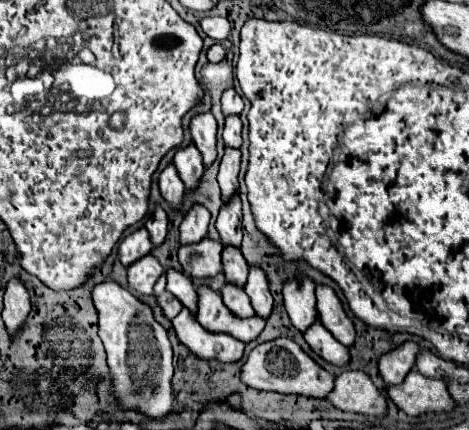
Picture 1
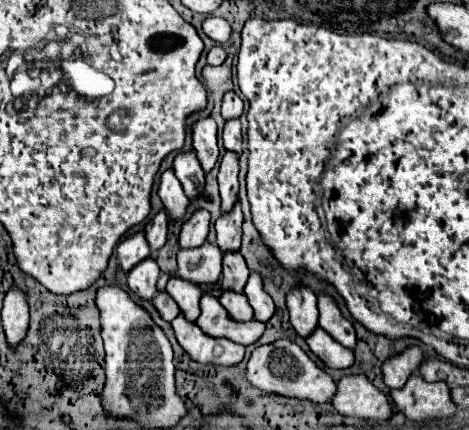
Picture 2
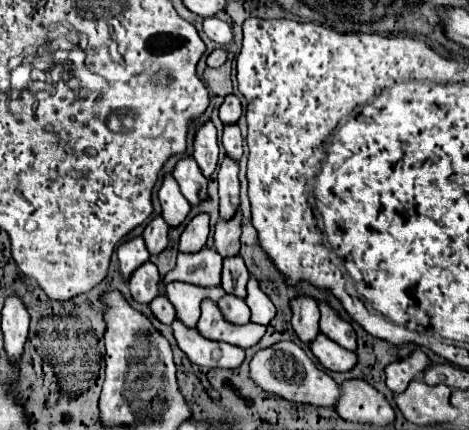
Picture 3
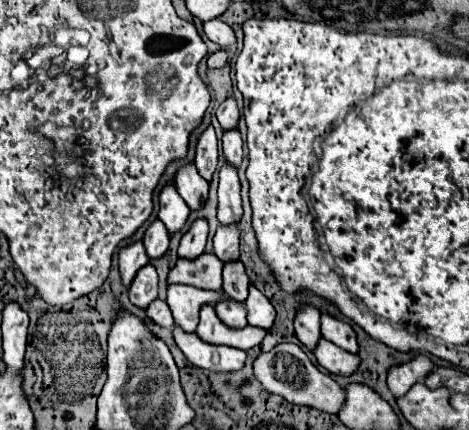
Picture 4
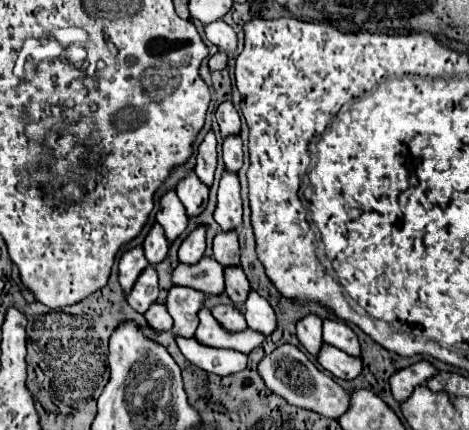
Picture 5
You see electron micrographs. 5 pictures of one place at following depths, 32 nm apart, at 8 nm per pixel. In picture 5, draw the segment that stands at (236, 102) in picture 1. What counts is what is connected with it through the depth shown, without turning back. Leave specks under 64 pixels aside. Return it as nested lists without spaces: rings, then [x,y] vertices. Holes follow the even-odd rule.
[[[222,102],[216,110],[216,120],[220,126],[222,138],[238,136],[240,134],[240,114],[232,102]]]

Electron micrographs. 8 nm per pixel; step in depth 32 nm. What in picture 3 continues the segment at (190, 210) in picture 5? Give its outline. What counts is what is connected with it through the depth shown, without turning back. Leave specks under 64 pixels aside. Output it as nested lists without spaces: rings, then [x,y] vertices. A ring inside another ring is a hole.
[[[182,156],[178,160],[176,170],[174,170],[172,176],[180,184],[180,192],[188,200],[190,206],[198,206],[202,200],[206,200],[208,180],[202,176],[202,172],[200,172],[200,168],[198,168],[194,158]]]

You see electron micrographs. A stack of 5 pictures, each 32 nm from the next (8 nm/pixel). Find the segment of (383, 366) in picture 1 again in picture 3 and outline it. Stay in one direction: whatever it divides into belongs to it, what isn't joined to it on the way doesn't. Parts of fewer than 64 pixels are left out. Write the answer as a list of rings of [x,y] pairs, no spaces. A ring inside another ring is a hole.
[[[418,348],[410,354],[410,358],[394,362],[386,366],[386,386],[394,392],[400,394],[408,388],[408,384],[416,378],[422,378],[424,370],[430,366],[428,356]]]

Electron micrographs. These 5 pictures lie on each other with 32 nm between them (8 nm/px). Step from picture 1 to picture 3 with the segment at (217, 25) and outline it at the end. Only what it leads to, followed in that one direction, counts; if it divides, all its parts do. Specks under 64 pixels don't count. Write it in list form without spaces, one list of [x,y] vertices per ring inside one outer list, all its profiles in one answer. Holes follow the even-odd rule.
[[[208,18],[208,20],[204,20],[204,32],[206,32],[206,36],[208,36],[210,40],[214,40],[214,42],[218,42],[218,44],[228,44],[228,42],[232,42],[232,38],[234,38],[232,28],[230,28],[226,22],[218,20],[218,18]]]

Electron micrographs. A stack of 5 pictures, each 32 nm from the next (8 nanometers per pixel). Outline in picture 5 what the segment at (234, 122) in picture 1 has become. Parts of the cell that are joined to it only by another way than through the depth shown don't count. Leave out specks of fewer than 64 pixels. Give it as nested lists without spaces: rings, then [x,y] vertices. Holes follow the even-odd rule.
[[[228,136],[222,144],[222,160],[226,164],[226,172],[236,174],[242,168],[242,140],[240,136]]]

